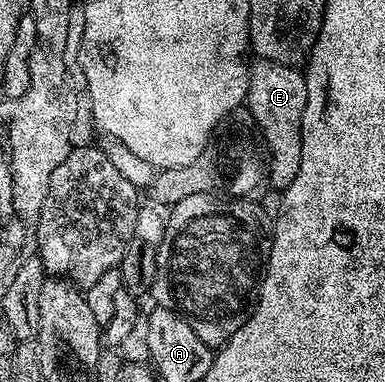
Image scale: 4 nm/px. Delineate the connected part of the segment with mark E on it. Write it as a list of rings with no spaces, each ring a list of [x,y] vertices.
[[[264,60],[254,61],[249,68],[249,91],[245,102],[247,107],[249,106],[248,117],[255,123],[263,142],[265,137],[265,142],[269,145],[267,182],[270,182],[277,192],[283,192],[299,173],[301,121],[303,108],[307,104],[307,84],[304,73],[296,66],[284,66],[278,62]]]

